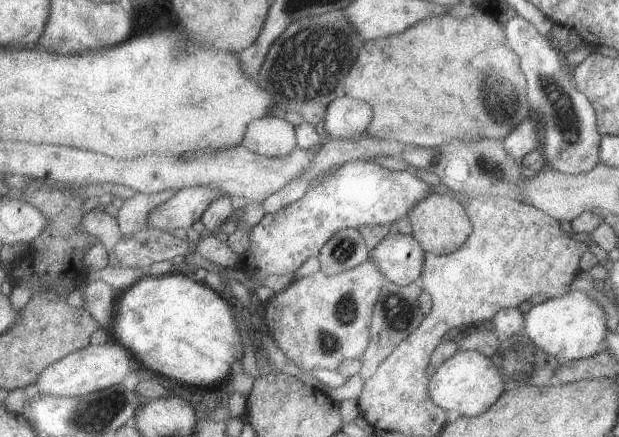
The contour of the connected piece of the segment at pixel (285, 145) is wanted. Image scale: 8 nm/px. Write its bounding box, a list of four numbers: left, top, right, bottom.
[243,115,299,157]

